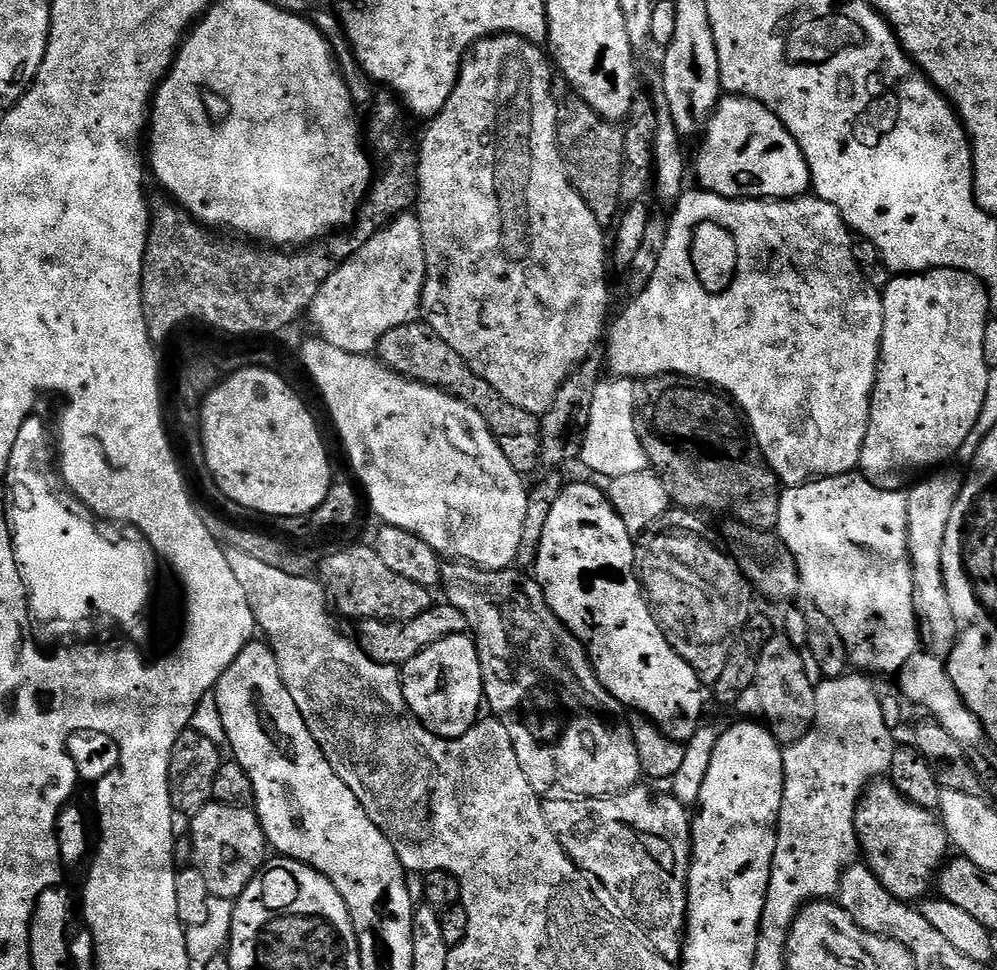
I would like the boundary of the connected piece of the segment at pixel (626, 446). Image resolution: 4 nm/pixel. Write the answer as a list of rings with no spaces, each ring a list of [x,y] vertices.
[[[623,377],[607,380],[601,381],[595,390],[591,420],[582,441],[582,460],[592,471],[611,480],[614,477],[645,472],[651,467],[651,460],[640,438],[637,389],[635,392],[628,385],[631,383],[625,382]]]

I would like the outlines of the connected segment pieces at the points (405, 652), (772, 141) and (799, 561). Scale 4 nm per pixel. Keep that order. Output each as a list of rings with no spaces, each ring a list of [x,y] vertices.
[[[441,602],[428,610],[426,614],[413,620],[403,622],[362,620],[359,621],[358,628],[360,628],[358,643],[367,656],[377,660],[379,664],[403,666],[409,664],[418,654],[422,654],[422,650],[451,636],[465,635],[469,631],[470,621],[462,610],[458,610],[450,603]]]
[[[725,95],[709,128],[708,156],[696,168],[709,192],[731,200],[791,200],[813,187],[812,170],[804,149],[785,124],[765,104],[748,96]]]
[[[862,474],[822,476],[809,480],[806,484],[788,486],[780,494],[780,509],[778,510],[778,522],[775,531],[778,533],[780,541],[796,555],[796,564],[800,567],[801,581],[808,582],[808,579],[812,579],[816,583],[817,590],[824,595],[829,610],[836,612],[835,626],[846,642],[851,663],[855,667],[856,664],[860,667],[857,669],[868,674],[873,674],[872,672],[896,674],[906,666],[906,662],[910,662],[914,653],[921,651],[920,622],[916,615],[916,575],[913,572],[908,550],[908,498],[903,491],[878,488]]]

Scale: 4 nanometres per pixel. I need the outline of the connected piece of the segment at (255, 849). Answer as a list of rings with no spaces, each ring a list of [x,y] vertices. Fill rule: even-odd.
[[[213,802],[197,816],[191,817],[190,824],[194,867],[202,874],[202,878],[206,878],[206,886],[210,886],[213,896],[235,901],[269,859],[270,845],[264,836],[259,816],[252,808],[235,808]]]

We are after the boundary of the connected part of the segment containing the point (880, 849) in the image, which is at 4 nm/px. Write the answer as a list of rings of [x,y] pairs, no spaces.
[[[888,778],[869,784],[864,791],[856,808],[856,837],[860,839],[863,859],[880,885],[894,898],[905,902],[923,901],[931,888],[933,891],[950,849],[948,832],[941,817],[935,811],[919,808],[907,800]]]

